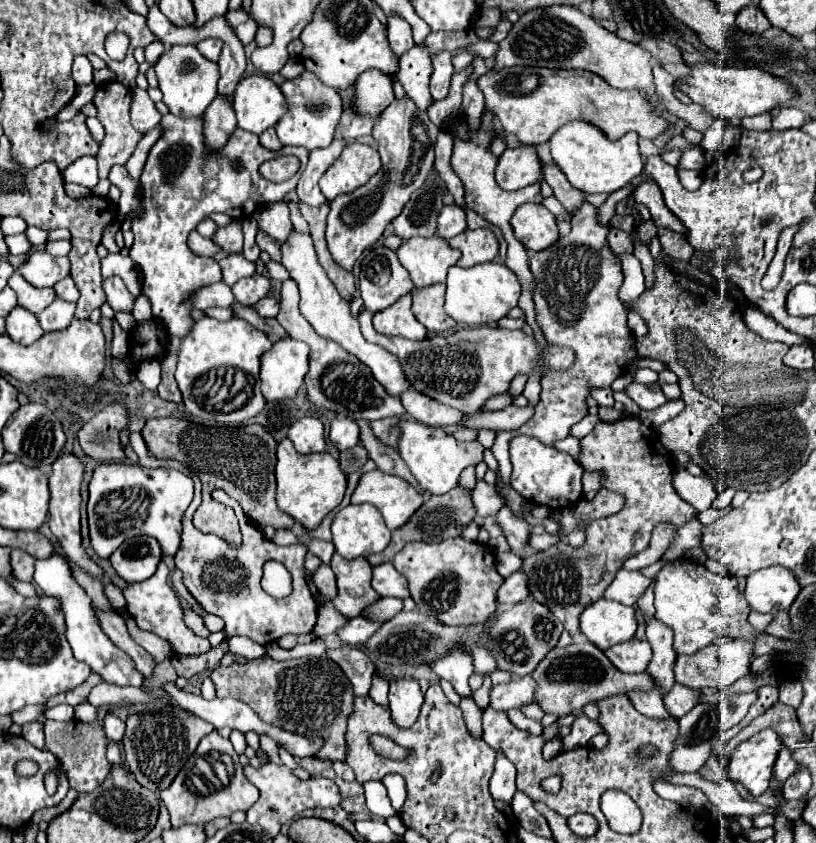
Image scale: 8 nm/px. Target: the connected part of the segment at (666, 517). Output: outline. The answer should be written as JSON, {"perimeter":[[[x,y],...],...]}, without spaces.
{"perimeter":[[[623,416],[615,422],[599,420],[593,432],[581,440],[581,466],[585,470],[601,470],[603,486],[625,496],[623,508],[617,514],[591,522],[587,528],[587,542],[581,550],[573,550],[563,542],[555,548],[525,556],[521,566],[529,576],[531,596],[547,604],[571,636],[581,632],[579,614],[585,606],[603,598],[605,588],[613,582],[623,562],[647,548],[655,524],[671,522],[681,526],[687,518],[697,514],[671,486],[675,470],[671,452],[663,448],[657,432],[647,428],[639,418]]]}

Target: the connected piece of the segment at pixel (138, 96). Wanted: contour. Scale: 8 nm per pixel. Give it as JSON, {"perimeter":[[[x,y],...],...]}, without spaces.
{"perimeter":[[[141,88],[133,90],[133,102],[130,108],[131,124],[141,132],[153,130],[161,122],[161,114],[155,108],[155,102]]]}

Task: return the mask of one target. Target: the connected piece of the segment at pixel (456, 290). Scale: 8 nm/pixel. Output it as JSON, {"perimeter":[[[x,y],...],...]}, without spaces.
{"perimeter":[[[483,262],[471,268],[451,266],[447,276],[447,294],[445,294],[445,312],[461,324],[489,324],[503,318],[511,308],[517,306],[521,296],[521,284],[517,276],[501,262]]]}

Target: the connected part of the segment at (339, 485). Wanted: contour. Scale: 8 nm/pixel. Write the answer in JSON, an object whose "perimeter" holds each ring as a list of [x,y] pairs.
{"perimeter":[[[289,438],[281,440],[277,446],[275,478],[277,478],[277,506],[309,530],[317,528],[321,520],[341,504],[345,494],[345,474],[341,472],[339,462],[327,452],[303,456],[293,448]]]}

